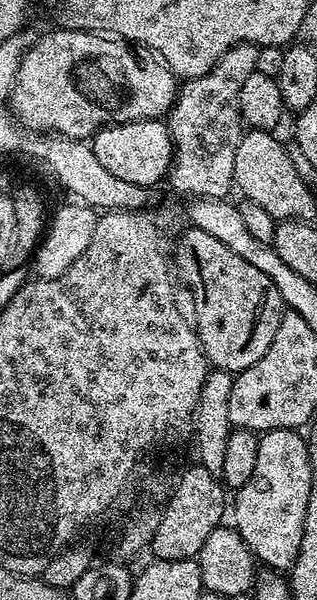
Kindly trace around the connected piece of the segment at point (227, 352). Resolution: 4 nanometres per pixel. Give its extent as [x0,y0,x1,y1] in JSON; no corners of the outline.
[176,229,284,373]

